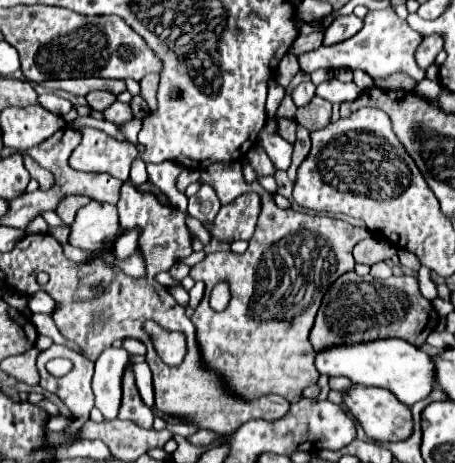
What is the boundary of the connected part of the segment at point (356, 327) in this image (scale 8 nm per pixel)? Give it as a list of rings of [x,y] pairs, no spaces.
[[[345,272],[323,296],[309,340],[317,352],[333,344],[369,342],[377,338],[401,338],[409,344],[423,346],[437,324],[439,314],[433,304],[421,296],[415,276],[391,276],[387,280],[377,280],[369,274],[357,276],[355,272]]]

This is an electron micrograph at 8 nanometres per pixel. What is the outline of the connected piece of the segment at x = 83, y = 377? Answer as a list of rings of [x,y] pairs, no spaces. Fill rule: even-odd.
[[[53,344],[49,350],[39,352],[37,368],[39,368],[39,374],[41,374],[41,388],[47,390],[47,392],[57,394],[57,396],[63,400],[63,404],[71,410],[71,414],[73,414],[73,422],[71,422],[69,426],[65,426],[65,432],[67,432],[67,434],[75,434],[75,432],[77,432],[77,430],[89,420],[89,412],[91,412],[91,408],[93,408],[93,390],[91,390],[93,362],[89,362],[83,354],[77,354],[77,352],[67,350],[65,346],[57,346],[57,344]],[[53,358],[67,358],[67,360],[71,360],[71,362],[73,362],[71,372],[65,374],[65,376],[61,376],[61,378],[55,378],[53,374],[49,374],[47,368],[45,368],[45,364],[47,364],[49,360],[53,360]]]

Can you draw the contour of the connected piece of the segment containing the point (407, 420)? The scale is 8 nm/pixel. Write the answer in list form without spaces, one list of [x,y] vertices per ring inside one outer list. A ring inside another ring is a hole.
[[[349,386],[343,392],[343,404],[349,408],[349,412],[357,418],[357,422],[363,426],[365,434],[371,440],[377,442],[391,442],[391,440],[405,440],[411,436],[413,430],[413,418],[409,412],[409,406],[399,402],[389,390],[385,388],[369,388],[369,386]]]

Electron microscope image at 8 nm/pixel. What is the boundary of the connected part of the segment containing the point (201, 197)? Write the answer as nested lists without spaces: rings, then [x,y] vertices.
[[[201,186],[199,192],[195,196],[189,198],[189,214],[193,218],[197,218],[205,230],[209,230],[209,226],[213,224],[213,218],[217,216],[217,210],[221,208],[217,194],[211,190],[211,186]]]

